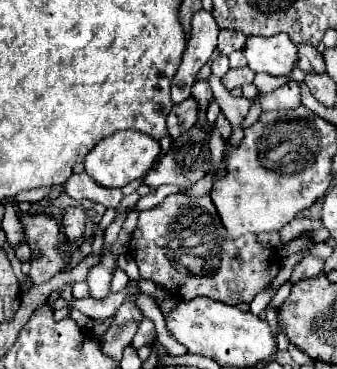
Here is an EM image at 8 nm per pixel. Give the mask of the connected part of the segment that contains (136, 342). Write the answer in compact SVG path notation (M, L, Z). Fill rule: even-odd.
M145 318L143 322L139 322L139 330L137 330L135 338L133 338L133 346L141 348L143 344L151 344L155 338L157 338L155 336L155 324L149 318Z

